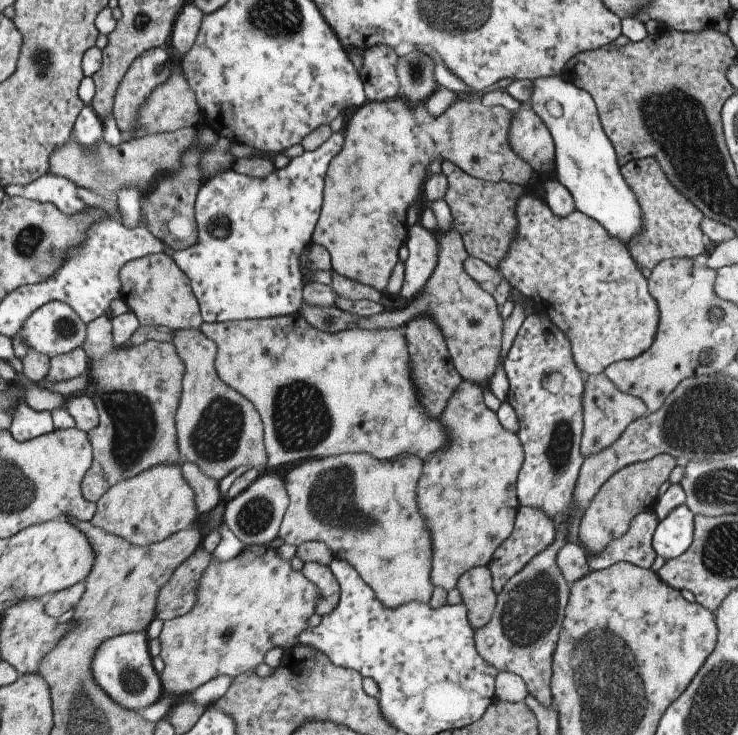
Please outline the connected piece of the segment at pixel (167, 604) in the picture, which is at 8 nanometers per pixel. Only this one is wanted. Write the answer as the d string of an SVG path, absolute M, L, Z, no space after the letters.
M198 547L184 563L180 563L170 575L170 578L160 587L157 594L157 602L154 603L155 618L158 620L169 621L173 618L186 614L195 603L197 584L201 577L202 571L208 566L212 554Z

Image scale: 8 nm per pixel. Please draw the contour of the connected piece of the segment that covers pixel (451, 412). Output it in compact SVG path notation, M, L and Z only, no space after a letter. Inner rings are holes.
M462 381L450 395L439 422L449 433L449 443L443 451L428 455L416 487L417 507L425 517L431 534L431 581L444 590L457 588L460 576L468 569L486 567L496 549L512 534L519 502L516 496L517 476L525 454L517 433L506 430L498 415L487 407L483 390L470 381Z

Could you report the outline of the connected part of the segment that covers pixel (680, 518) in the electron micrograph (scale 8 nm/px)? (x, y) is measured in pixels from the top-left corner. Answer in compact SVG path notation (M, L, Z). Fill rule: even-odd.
M685 505L673 508L656 527L652 546L667 561L684 554L694 538L695 514Z

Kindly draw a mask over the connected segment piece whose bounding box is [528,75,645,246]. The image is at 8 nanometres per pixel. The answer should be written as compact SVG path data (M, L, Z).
M562 75L540 77L533 80L528 105L552 135L556 180L570 191L575 207L600 223L612 238L626 246L634 244L645 230L641 206L622 176L615 148L604 132L592 96Z

